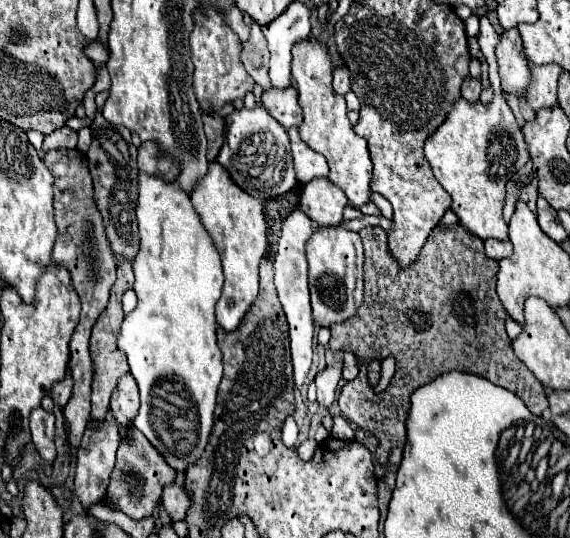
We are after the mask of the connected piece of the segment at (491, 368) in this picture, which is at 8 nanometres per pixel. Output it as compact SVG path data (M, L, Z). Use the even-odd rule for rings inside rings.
M457 223L453 227L435 227L429 233L415 263L401 267L399 263L395 263L395 257L391 257L391 249L387 245L387 233L381 227L365 227L359 231L359 235L365 247L365 299L357 309L355 317L339 325L331 325L329 349L333 353L351 351L357 357L359 375L353 381L347 381L345 387L341 389L339 407L349 421L353 421L359 429L371 431L379 439L375 457L381 465L389 463L389 453L393 447L405 447L407 443L405 423L411 407L411 393L447 371L457 369L481 375L493 381L495 385L509 389L511 393L523 399L523 403L533 415L541 415L549 407L543 385L519 361L519 357L515 357L515 351L511 349L511 339L505 331L507 313L495 291L495 277L499 271L499 263L485 255L481 239L469 235ZM385 357L395 357L395 375L383 393L375 393L375 389L369 385L367 369L371 361L375 359L381 361Z

